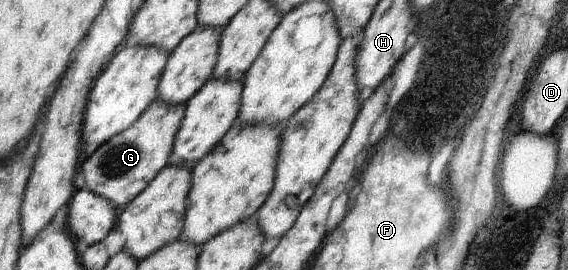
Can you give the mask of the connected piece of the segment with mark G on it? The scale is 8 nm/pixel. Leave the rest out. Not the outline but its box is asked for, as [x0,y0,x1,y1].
[81,100,186,207]

